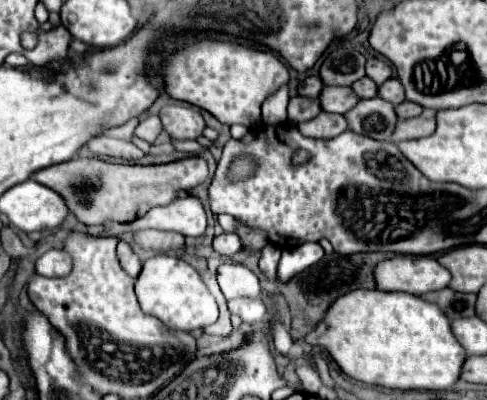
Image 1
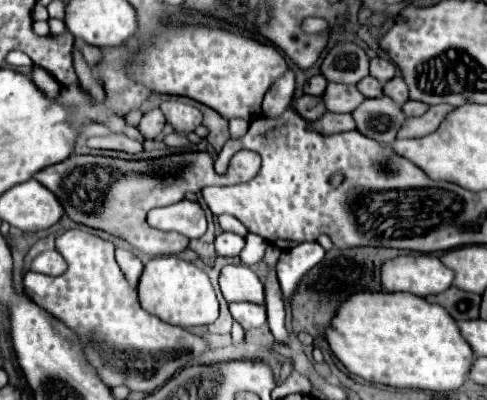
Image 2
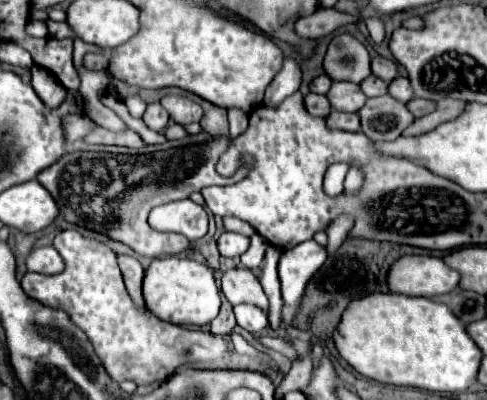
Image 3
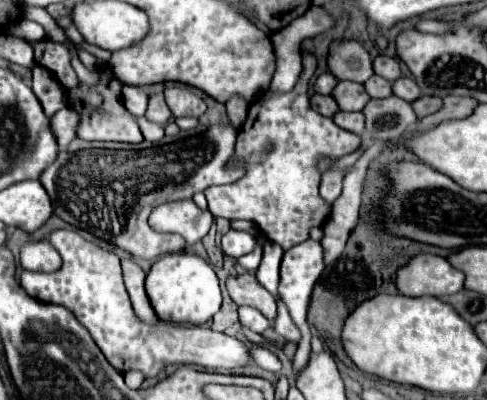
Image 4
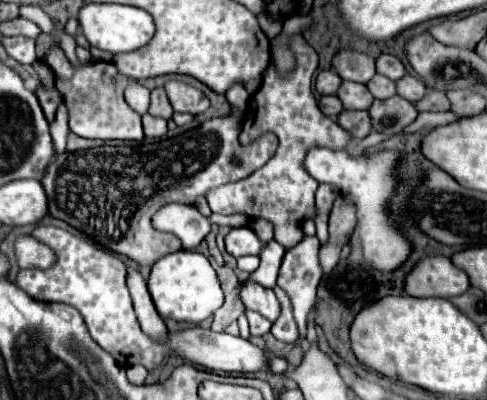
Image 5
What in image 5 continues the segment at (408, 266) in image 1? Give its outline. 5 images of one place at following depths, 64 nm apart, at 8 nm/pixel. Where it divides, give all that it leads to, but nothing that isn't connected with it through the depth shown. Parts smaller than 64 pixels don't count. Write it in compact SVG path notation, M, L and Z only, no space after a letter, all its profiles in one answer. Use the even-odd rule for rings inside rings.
M428 256L422 258L408 274L404 290L408 296L416 298L450 298L466 292L470 288L468 276L464 270L456 268L446 256Z

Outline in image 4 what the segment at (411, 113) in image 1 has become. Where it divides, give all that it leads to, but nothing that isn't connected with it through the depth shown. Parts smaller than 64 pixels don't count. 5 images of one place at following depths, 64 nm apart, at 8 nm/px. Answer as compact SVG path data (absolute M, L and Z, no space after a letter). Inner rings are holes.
M422 96L416 102L412 102L412 108L414 108L418 118L424 118L424 116L440 110L442 108L442 100L438 96Z

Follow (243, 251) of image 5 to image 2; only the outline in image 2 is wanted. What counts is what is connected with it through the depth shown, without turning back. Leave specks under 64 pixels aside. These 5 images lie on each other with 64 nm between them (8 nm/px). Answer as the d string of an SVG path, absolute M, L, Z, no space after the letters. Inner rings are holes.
M222 232L220 236L216 236L214 246L220 256L238 256L244 248L244 238L232 232Z

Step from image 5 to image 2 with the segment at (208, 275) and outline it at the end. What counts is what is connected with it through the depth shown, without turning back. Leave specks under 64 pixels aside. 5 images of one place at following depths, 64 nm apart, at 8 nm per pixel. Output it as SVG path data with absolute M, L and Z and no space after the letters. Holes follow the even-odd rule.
M158 256L146 262L138 282L138 300L148 314L180 328L208 326L218 318L218 300L208 276L198 266L178 256Z

